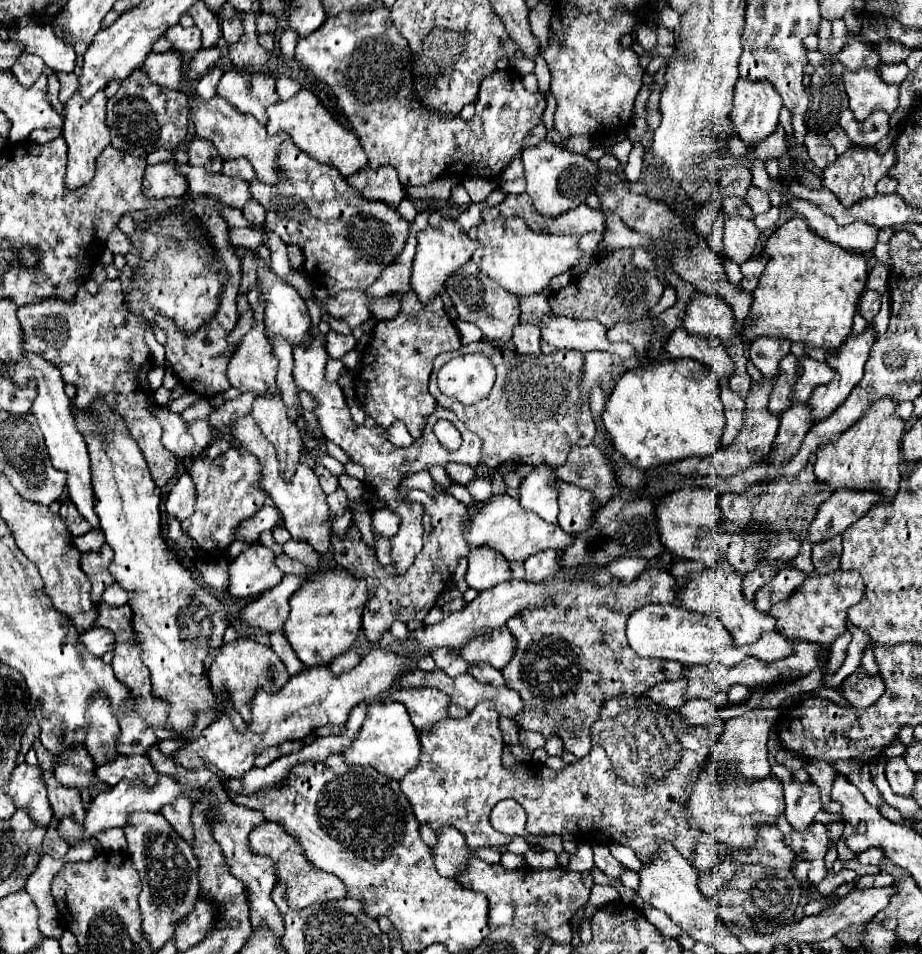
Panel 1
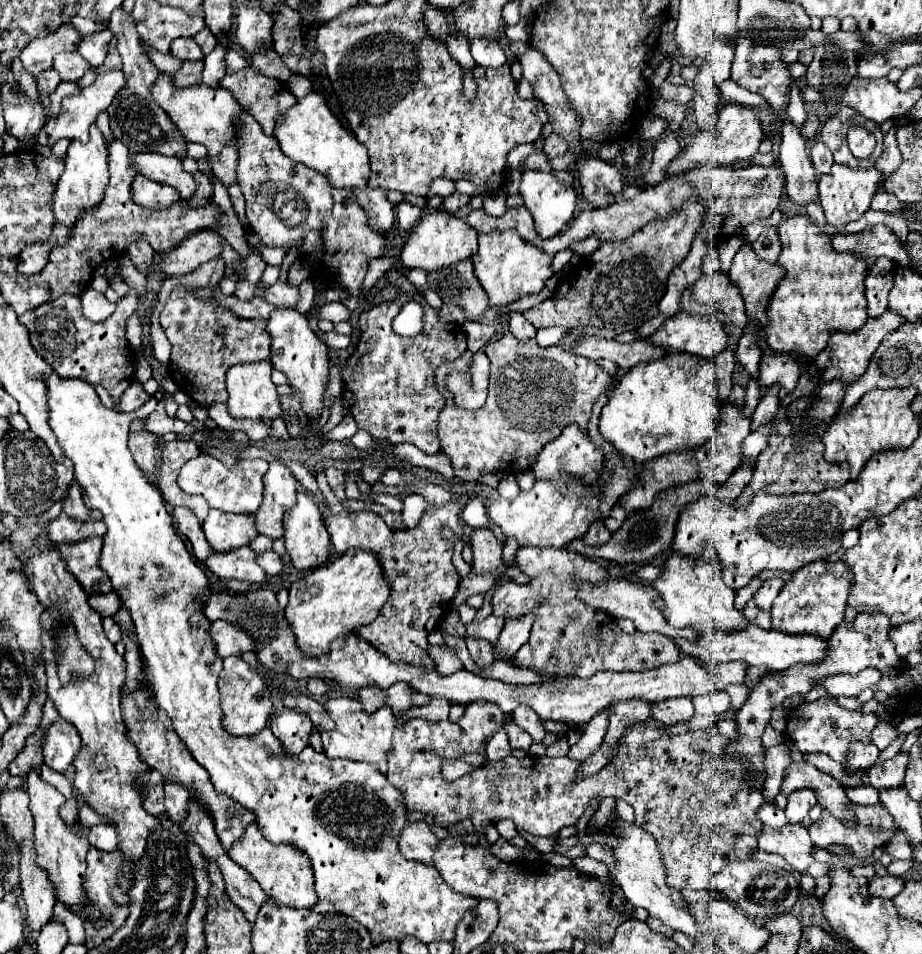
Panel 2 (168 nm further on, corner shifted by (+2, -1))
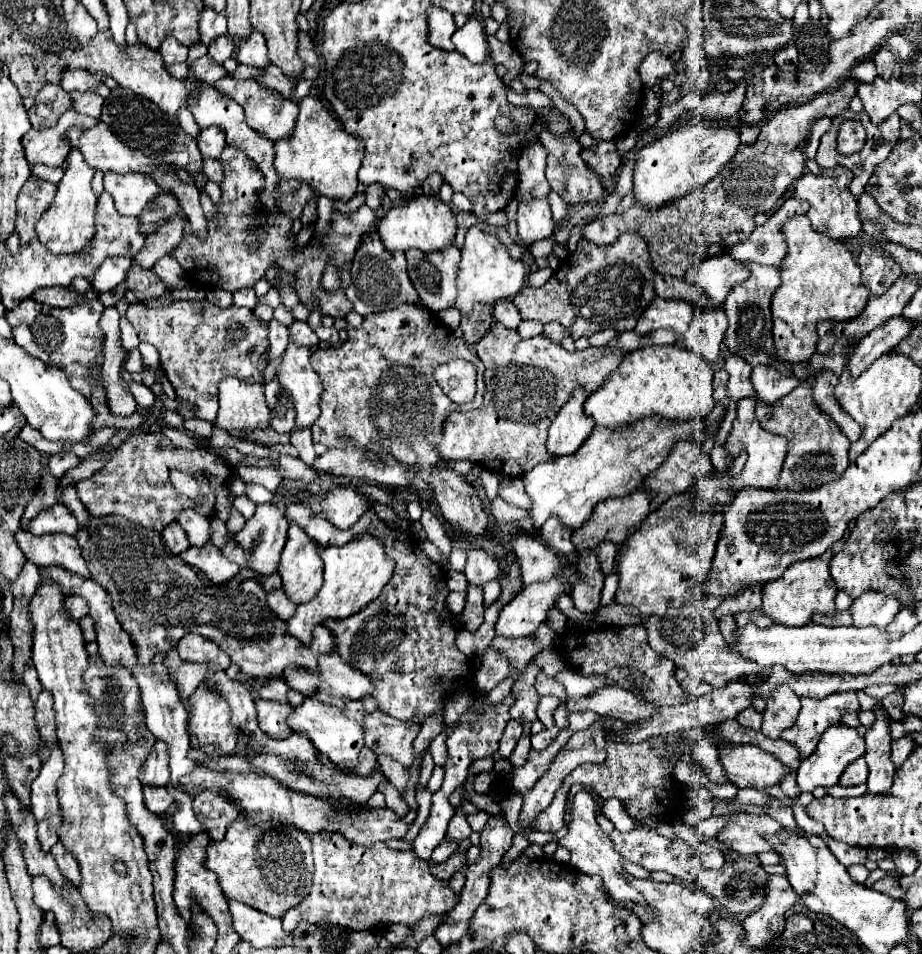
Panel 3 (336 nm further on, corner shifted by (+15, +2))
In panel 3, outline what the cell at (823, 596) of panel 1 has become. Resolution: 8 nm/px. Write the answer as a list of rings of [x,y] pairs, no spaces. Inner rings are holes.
[[[826,551],[822,557],[796,561],[784,571],[784,575],[776,581],[768,581],[762,587],[762,611],[780,625],[792,625],[800,627],[804,623],[810,623],[812,613],[834,613],[834,597],[838,593],[836,583],[832,583],[832,577],[828,575],[828,563],[832,559],[832,551]]]

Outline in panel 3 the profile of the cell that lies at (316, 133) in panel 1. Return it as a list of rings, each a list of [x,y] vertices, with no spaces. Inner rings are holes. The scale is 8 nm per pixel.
[[[314,97],[300,101],[300,115],[292,139],[276,143],[276,171],[284,179],[296,179],[314,189],[316,195],[334,201],[350,201],[358,187],[358,169],[364,157],[364,143],[348,135],[344,127],[328,113],[328,109]]]

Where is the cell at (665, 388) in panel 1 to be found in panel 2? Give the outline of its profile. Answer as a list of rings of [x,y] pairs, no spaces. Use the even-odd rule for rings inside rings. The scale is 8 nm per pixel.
[[[675,352],[663,360],[637,364],[631,370],[627,370],[627,374],[611,390],[609,402],[601,412],[599,430],[603,438],[609,438],[609,442],[617,446],[619,452],[623,452],[629,458],[639,458],[635,462],[647,462],[667,452],[677,452],[683,448],[701,446],[709,442],[709,438],[717,430],[717,422],[719,422],[719,394],[713,362],[705,358],[693,358],[691,354]]]

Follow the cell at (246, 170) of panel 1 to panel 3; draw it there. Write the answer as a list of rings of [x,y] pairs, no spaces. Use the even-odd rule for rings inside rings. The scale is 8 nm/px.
[[[208,127],[198,137],[198,147],[204,157],[220,157],[220,151],[226,147],[226,133],[220,127]]]

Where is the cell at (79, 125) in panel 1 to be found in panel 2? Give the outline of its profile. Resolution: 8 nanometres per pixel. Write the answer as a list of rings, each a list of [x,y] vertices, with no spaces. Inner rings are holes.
[[[97,124],[91,126],[89,130],[89,142],[71,142],[65,158],[65,170],[57,182],[55,194],[53,194],[53,212],[55,212],[55,230],[49,238],[51,244],[63,244],[71,232],[73,222],[81,216],[83,210],[93,208],[101,196],[103,190],[109,182],[109,172],[107,172],[107,140],[99,132]]]

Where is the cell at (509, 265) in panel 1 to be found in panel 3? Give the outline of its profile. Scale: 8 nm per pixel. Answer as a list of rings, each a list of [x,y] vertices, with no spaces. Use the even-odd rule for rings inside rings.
[[[472,227],[466,235],[466,243],[460,249],[462,259],[458,265],[458,275],[456,275],[456,285],[458,285],[458,295],[454,307],[462,313],[468,315],[472,311],[474,303],[484,303],[484,305],[494,305],[500,299],[514,297],[526,283],[526,269],[522,261],[516,261],[508,255],[506,247],[492,235],[480,231],[478,227]]]

